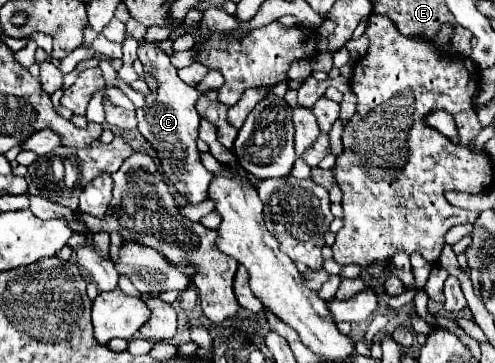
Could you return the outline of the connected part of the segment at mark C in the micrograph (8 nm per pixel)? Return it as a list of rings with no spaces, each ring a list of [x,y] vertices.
[[[142,43],[138,47],[138,59],[144,69],[150,71],[158,79],[158,91],[146,97],[146,107],[138,109],[138,131],[152,143],[158,153],[160,167],[164,171],[166,183],[170,183],[180,195],[188,197],[190,203],[200,203],[208,199],[208,185],[212,181],[212,173],[200,163],[196,137],[200,115],[196,111],[196,101],[200,99],[200,91],[192,85],[186,85],[178,77],[178,67],[172,65],[170,55],[166,55],[158,43]]]

